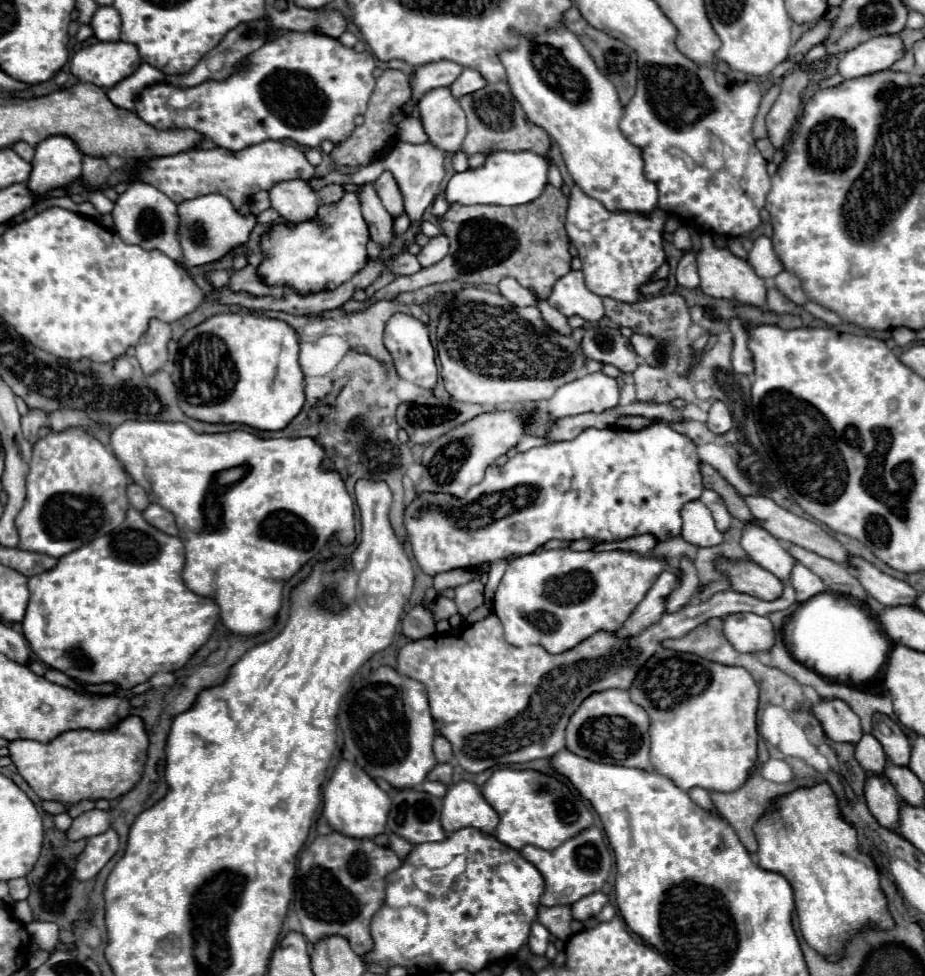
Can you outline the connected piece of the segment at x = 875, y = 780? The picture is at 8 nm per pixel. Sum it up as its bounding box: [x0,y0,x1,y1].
[865,773,899,829]

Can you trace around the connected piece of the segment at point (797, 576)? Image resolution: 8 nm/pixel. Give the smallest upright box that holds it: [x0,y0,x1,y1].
[789,563,827,603]

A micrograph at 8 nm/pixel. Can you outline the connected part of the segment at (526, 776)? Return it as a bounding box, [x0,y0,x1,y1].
[481,769,593,851]

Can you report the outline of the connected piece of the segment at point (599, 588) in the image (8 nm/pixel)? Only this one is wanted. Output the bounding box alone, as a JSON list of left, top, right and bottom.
[493,551,681,653]

